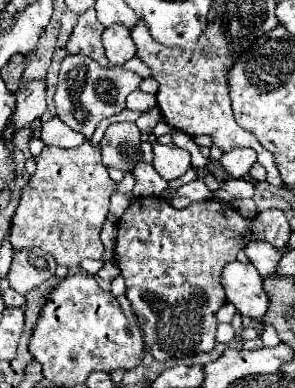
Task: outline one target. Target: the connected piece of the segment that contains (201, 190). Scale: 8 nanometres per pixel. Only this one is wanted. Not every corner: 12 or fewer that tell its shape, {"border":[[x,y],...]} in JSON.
{"border":[[200,179],[164,193],[168,197],[190,197],[192,201],[208,201],[212,193]]}

